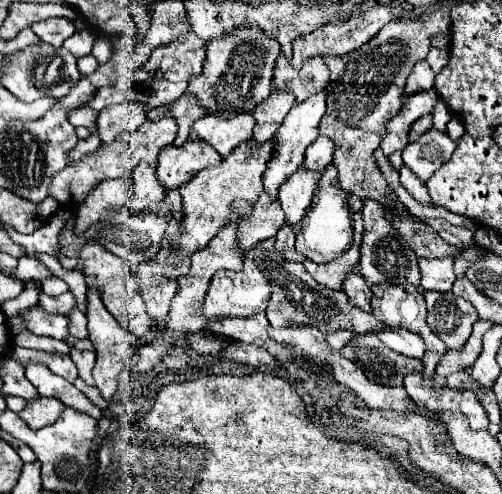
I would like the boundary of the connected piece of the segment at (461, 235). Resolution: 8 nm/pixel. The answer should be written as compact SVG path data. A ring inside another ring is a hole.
M444 219L421 220L436 230L445 241L449 241L457 247L465 249L473 239L473 231L467 229L467 227L455 227L455 225L451 225Z

